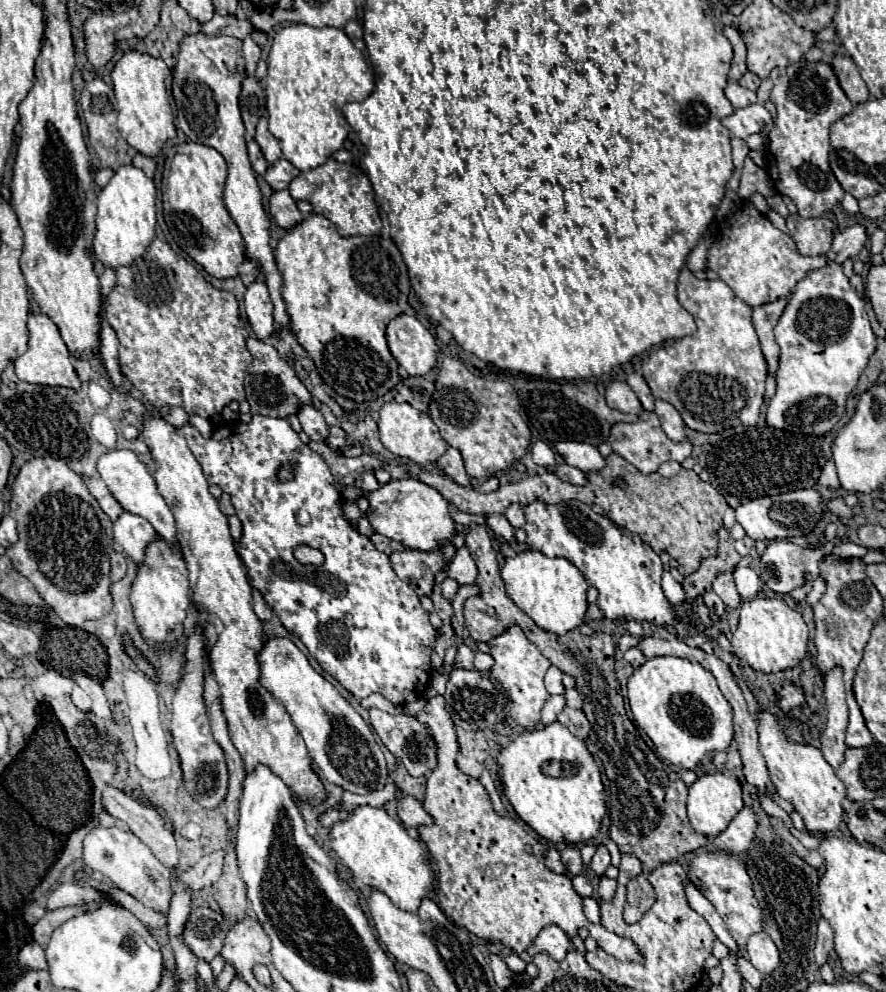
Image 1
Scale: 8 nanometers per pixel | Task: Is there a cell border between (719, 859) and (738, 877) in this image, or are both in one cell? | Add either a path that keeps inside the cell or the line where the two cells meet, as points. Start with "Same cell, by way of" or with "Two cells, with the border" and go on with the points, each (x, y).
Same cell, by way of (733, 864)

